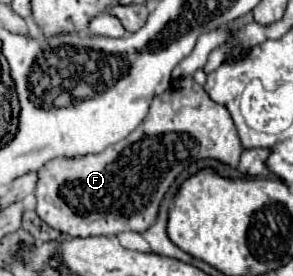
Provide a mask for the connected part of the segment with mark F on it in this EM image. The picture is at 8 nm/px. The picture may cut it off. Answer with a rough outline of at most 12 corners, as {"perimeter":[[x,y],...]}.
{"perimeter":[[192,78],[124,140],[38,170],[72,238],[144,232],[192,160],[238,166],[230,112]]}

